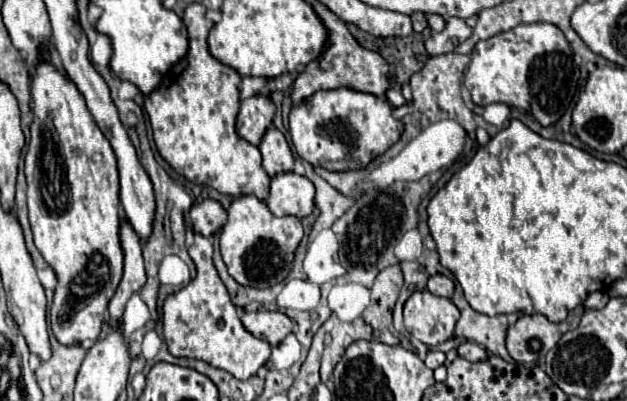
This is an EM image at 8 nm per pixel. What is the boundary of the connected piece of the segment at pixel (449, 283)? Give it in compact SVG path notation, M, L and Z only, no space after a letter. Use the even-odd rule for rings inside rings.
M435 274L435 276L431 276L429 282L427 282L427 290L429 290L431 294L435 294L435 296L451 298L451 296L453 296L453 288L455 288L453 280L447 278L447 276L443 276L443 274Z

